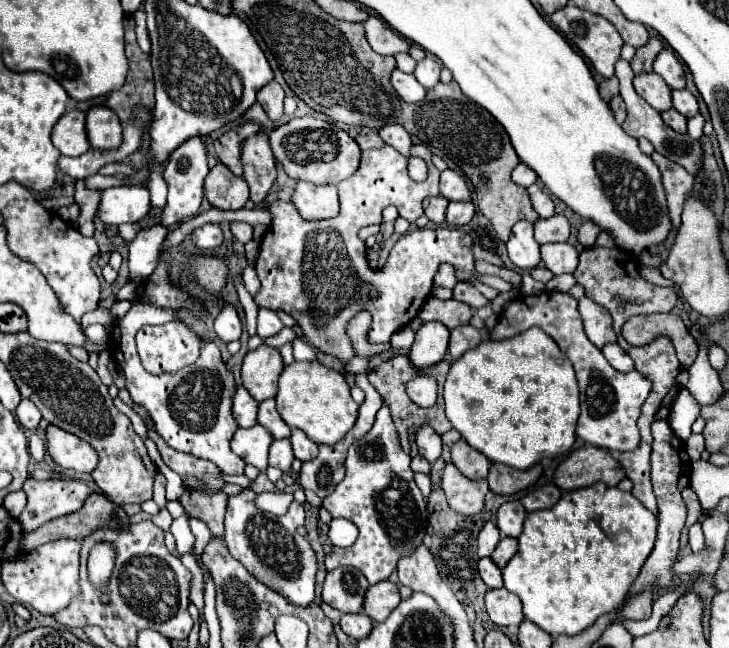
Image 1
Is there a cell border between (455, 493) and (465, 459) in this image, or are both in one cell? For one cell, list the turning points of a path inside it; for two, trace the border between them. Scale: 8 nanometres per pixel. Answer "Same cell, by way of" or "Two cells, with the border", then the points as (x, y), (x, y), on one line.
Two cells, with the border (452, 462), (460, 470), (460, 473), (462, 473), (462, 475), (465, 475), (468, 479), (487, 480)

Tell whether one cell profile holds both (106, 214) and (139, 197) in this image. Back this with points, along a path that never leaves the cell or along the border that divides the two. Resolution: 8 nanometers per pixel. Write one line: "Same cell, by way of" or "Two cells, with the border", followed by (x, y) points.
Same cell, by way of (122, 205)

